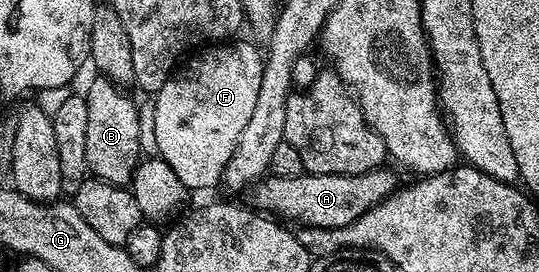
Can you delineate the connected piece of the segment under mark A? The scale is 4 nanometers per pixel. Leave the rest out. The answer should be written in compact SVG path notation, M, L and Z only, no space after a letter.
M382 165L358 175L310 175L304 173L294 179L274 176L262 178L252 190L254 206L262 212L280 217L282 220L294 219L297 225L307 227L342 227L351 225L367 209L379 205L387 196L398 190L399 182Z

